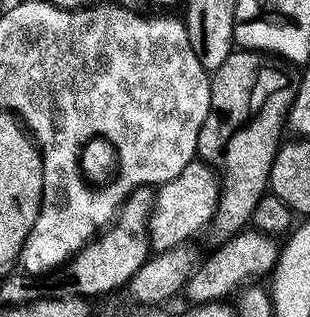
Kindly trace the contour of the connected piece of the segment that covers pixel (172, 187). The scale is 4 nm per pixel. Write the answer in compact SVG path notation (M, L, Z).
M202 161L185 165L185 169L181 169L181 173L173 177L173 181L158 184L149 221L152 252L158 253L184 246L202 227L206 228L215 217L220 186L221 179L215 168Z

